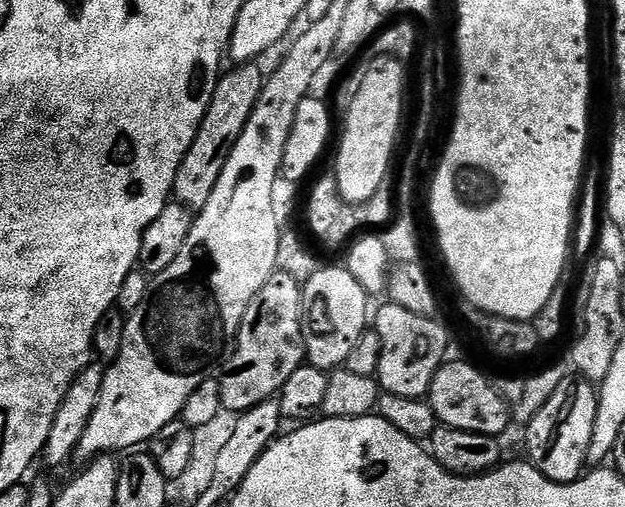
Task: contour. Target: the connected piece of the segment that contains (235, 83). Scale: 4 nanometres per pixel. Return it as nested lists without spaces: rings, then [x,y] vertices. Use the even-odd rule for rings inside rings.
[[[256,62],[233,65],[230,66],[230,71],[228,68],[218,78],[217,88],[211,97],[211,105],[207,105],[207,113],[199,125],[199,133],[195,137],[191,149],[187,149],[187,157],[183,157],[183,165],[179,165],[175,177],[172,198],[182,207],[200,209],[203,205],[207,205],[211,193],[215,193],[215,181],[219,181],[219,173],[223,173],[223,165],[227,165],[227,161],[231,157],[231,149],[235,149],[235,141],[239,141],[239,133],[243,133],[243,125],[247,125],[247,117],[251,117],[267,78],[266,72],[261,72],[257,66]]]

